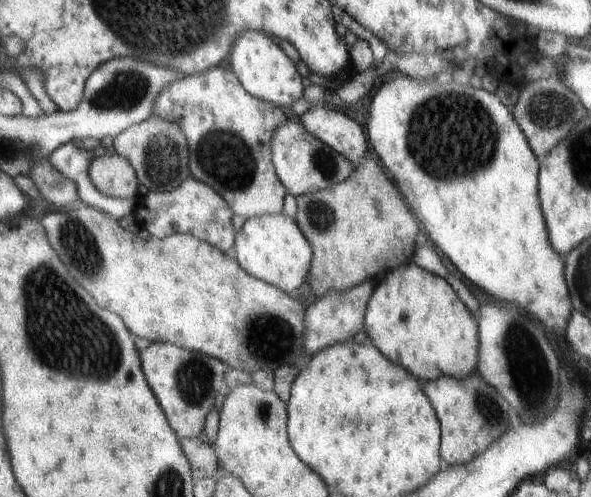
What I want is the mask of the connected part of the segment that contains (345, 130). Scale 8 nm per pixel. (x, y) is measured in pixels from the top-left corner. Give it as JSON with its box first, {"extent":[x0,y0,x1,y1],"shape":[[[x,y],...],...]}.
{"extent":[300,104,367,165],"shape":[[[318,104],[308,108],[300,119],[309,134],[314,134],[327,146],[334,147],[351,164],[358,165],[359,160],[365,156],[367,138],[361,126],[349,116],[337,112],[337,109],[323,108],[323,104]]]}

